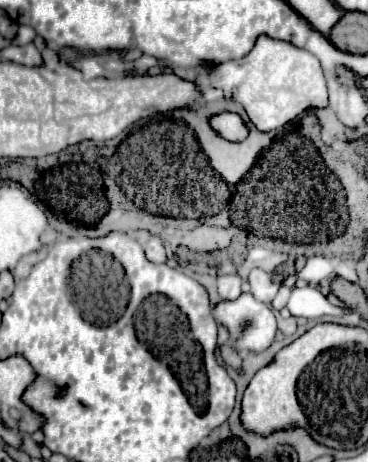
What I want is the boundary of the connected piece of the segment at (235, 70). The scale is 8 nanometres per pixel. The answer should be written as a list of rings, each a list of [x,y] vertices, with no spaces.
[[[260,36],[256,46],[244,58],[224,62],[218,68],[212,68],[208,76],[212,86],[220,86],[226,96],[230,96],[232,88],[236,88],[234,98],[246,108],[250,122],[262,132],[284,126],[308,108],[328,106],[326,80],[318,58],[308,50],[292,46],[290,42],[274,40],[268,36]]]

